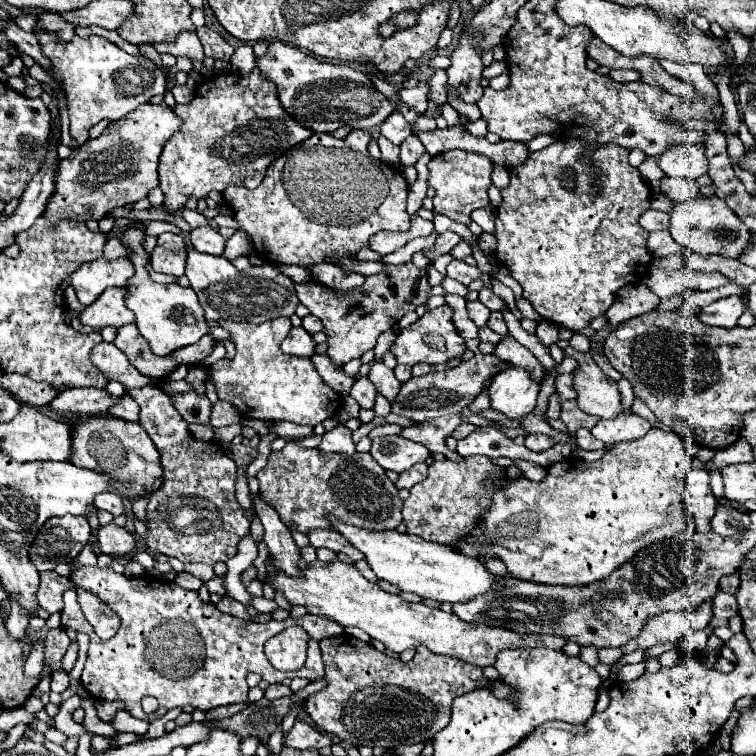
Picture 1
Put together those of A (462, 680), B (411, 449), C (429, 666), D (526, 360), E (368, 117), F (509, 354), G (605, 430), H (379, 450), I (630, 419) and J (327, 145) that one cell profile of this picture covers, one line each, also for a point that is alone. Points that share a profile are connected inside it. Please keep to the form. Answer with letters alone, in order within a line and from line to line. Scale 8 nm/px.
A C
B H
D F
E
G I
J

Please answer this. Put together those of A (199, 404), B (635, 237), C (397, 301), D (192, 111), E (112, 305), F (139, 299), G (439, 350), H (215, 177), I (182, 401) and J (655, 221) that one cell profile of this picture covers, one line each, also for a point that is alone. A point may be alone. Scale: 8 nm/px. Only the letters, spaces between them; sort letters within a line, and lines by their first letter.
A I
B
C
D H
E
F
G
J

